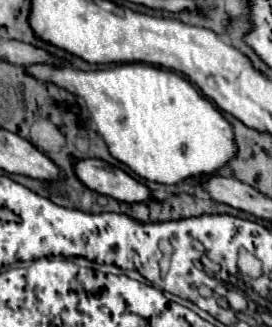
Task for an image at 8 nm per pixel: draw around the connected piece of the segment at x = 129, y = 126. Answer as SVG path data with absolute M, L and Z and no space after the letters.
M139 62L119 64L95 72L81 72L71 66L27 66L27 70L43 82L53 82L73 92L89 110L89 116L99 136L105 140L111 156L149 182L175 186L189 178L211 176L237 156L237 142L231 122L217 106L213 106L209 98L205 98L189 80L177 72Z

